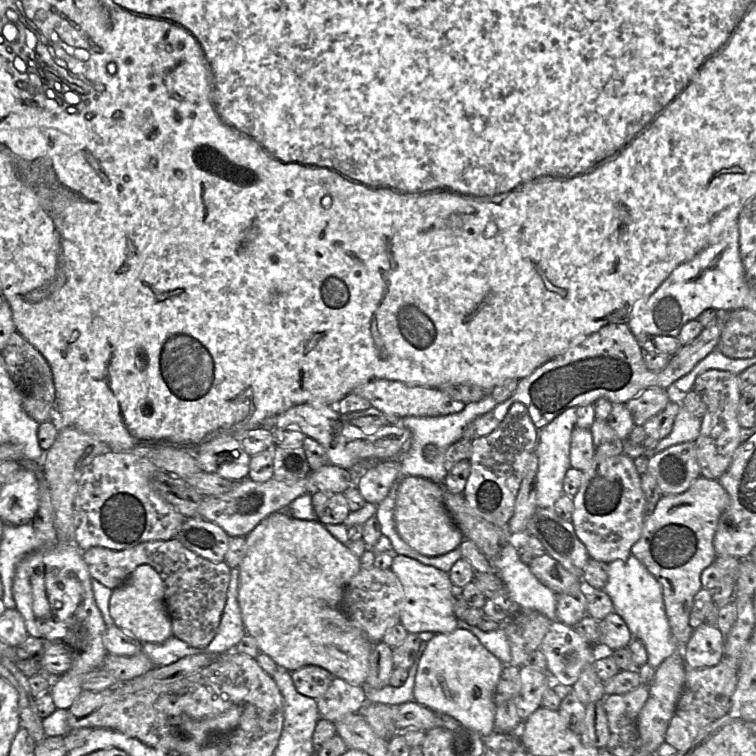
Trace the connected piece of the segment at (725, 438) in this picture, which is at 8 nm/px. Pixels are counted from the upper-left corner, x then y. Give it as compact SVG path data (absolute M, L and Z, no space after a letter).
M709 369L696 377L693 390L707 406L706 414L701 419L700 434L695 441L701 476L718 480L729 468L736 449L742 443L741 425L738 421L738 406L742 394L739 378L730 371Z

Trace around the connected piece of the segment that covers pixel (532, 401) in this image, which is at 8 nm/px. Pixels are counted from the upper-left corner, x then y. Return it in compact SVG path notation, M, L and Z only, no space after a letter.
M717 310L714 321L704 328L701 333L691 342L681 346L681 348L670 357L667 366L661 371L649 370L644 362L644 350L639 345L637 339L630 331L627 323L610 323L603 326L598 331L586 336L583 339L574 341L565 351L556 357L548 360L537 367L531 374L520 379L514 394L506 401L497 403L489 412L475 418L464 430L462 439L473 440L486 436L494 431L506 416L510 407L519 402L525 405L528 414L537 430L542 429L555 419L559 414L571 407L593 404L600 398L606 398L611 403L626 403L633 397L640 394L649 387L661 387L666 389L682 376L689 373L697 363L708 354L717 349L721 332L729 318L730 311Z

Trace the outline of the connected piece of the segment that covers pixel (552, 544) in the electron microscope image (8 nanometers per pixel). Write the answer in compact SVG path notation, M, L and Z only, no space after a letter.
M537 507L526 533L537 538L546 554L557 560L567 571L582 579L590 555L575 533L572 521L560 518L553 508Z

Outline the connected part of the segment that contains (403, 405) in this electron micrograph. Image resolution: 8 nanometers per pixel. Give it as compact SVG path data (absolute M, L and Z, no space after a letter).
M374 379L356 386L351 393L357 394L370 402L370 405L389 416L403 417L438 417L460 412L465 407L462 401L452 399L440 389L406 385L400 381Z

